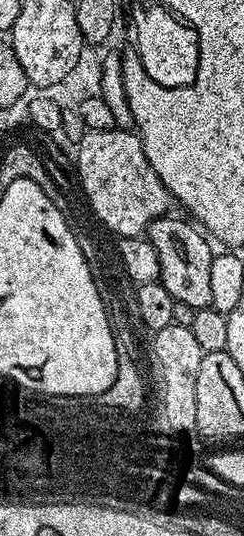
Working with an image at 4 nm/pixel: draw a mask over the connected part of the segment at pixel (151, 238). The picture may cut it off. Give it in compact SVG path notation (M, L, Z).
M171 216L157 218L145 234L147 241L153 243L153 251L157 251L157 263L161 263L159 282L175 301L189 303L195 310L208 308L213 299L209 276L213 267L212 242L190 220Z

